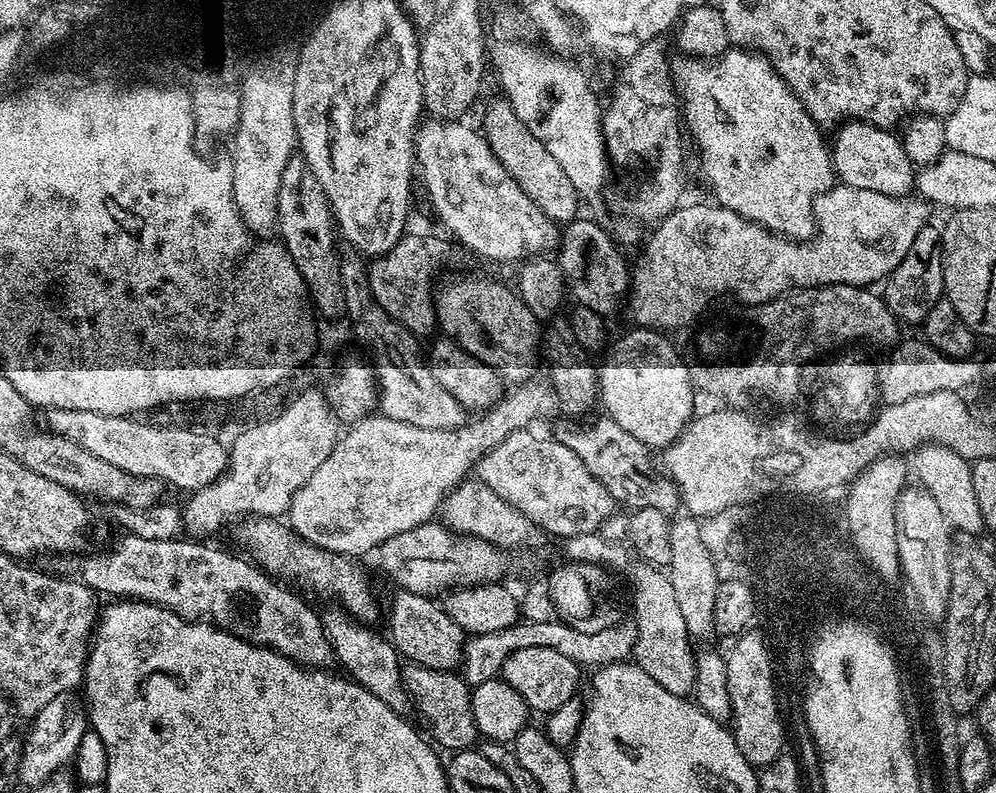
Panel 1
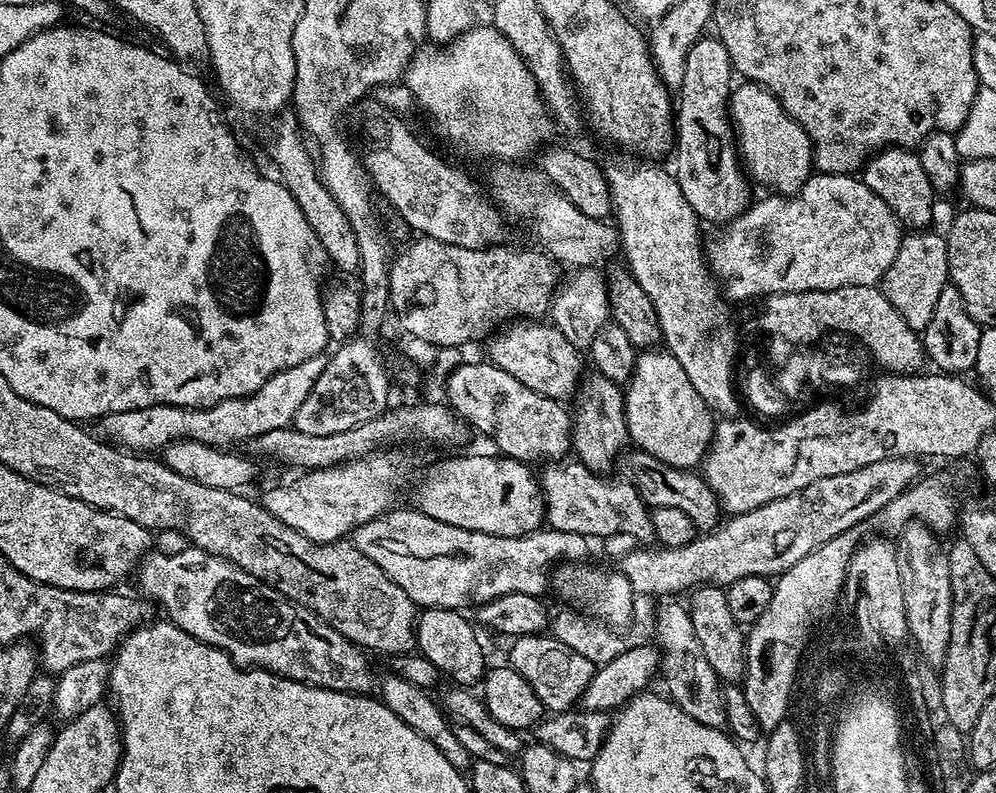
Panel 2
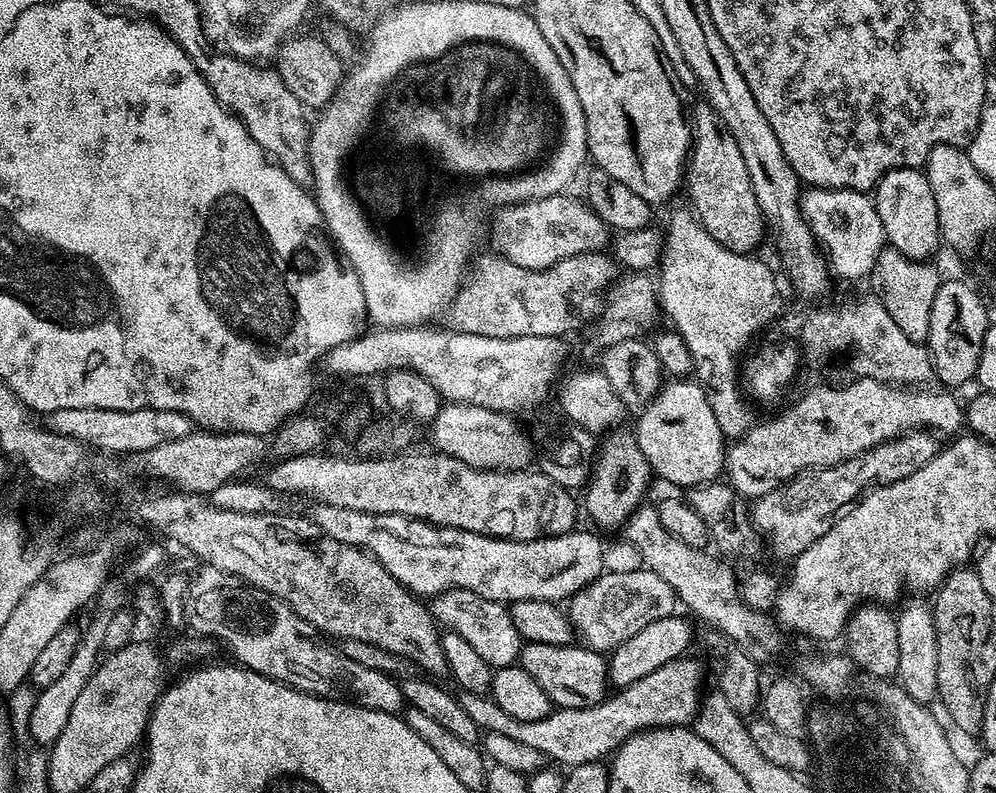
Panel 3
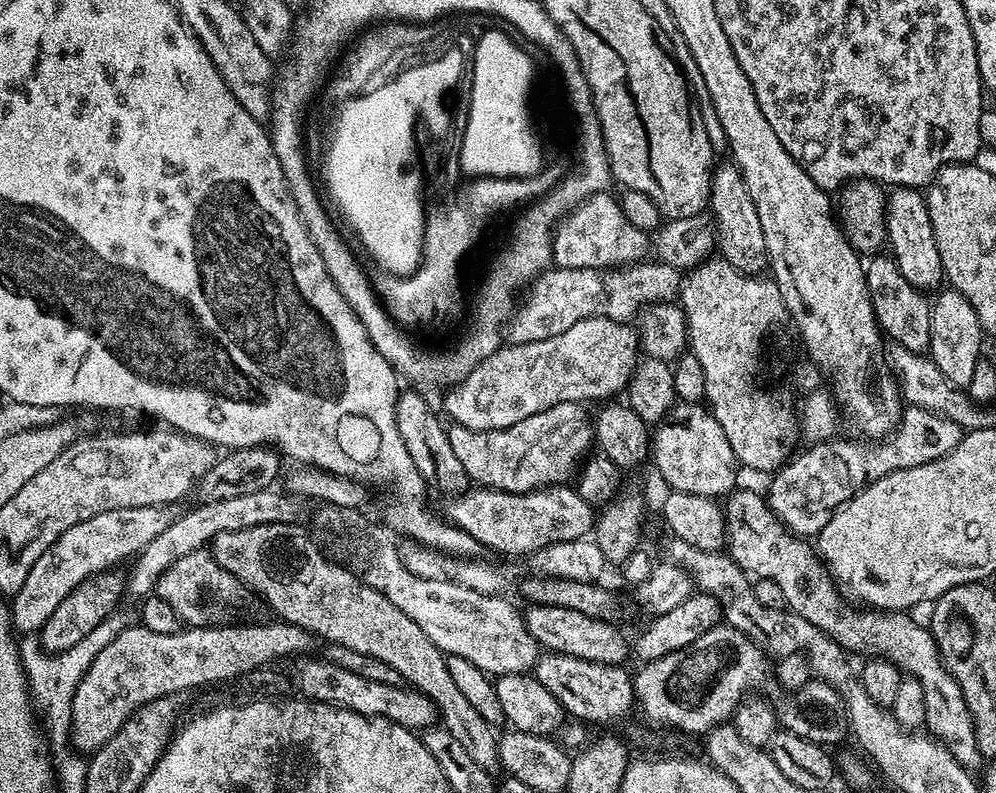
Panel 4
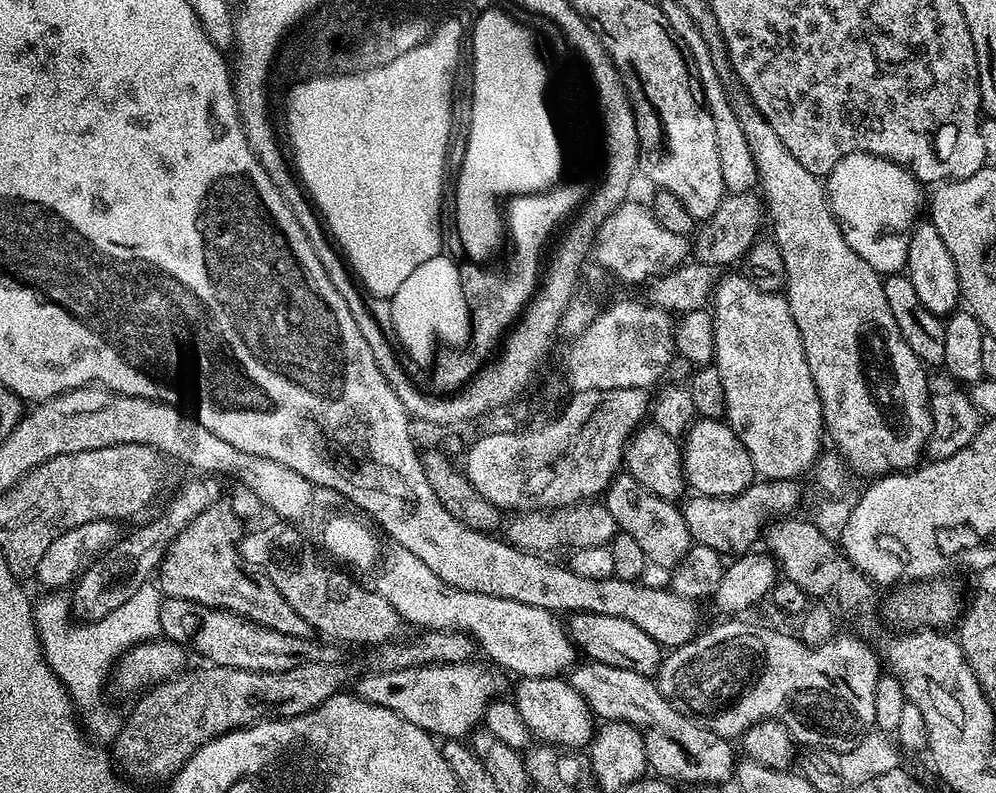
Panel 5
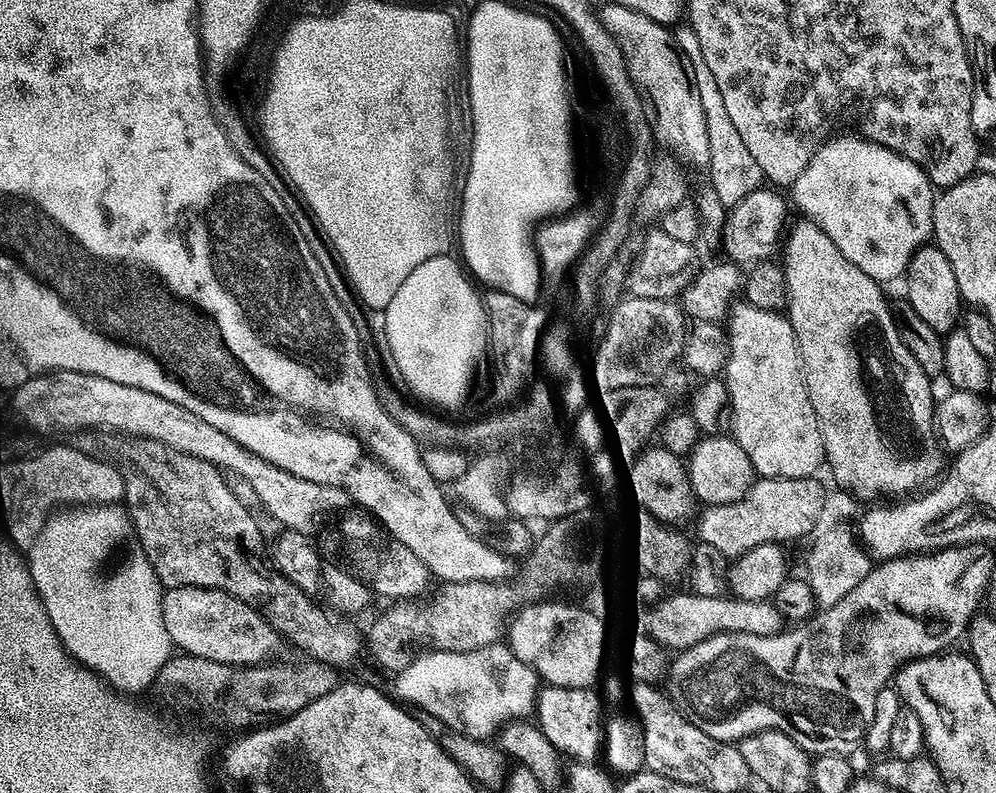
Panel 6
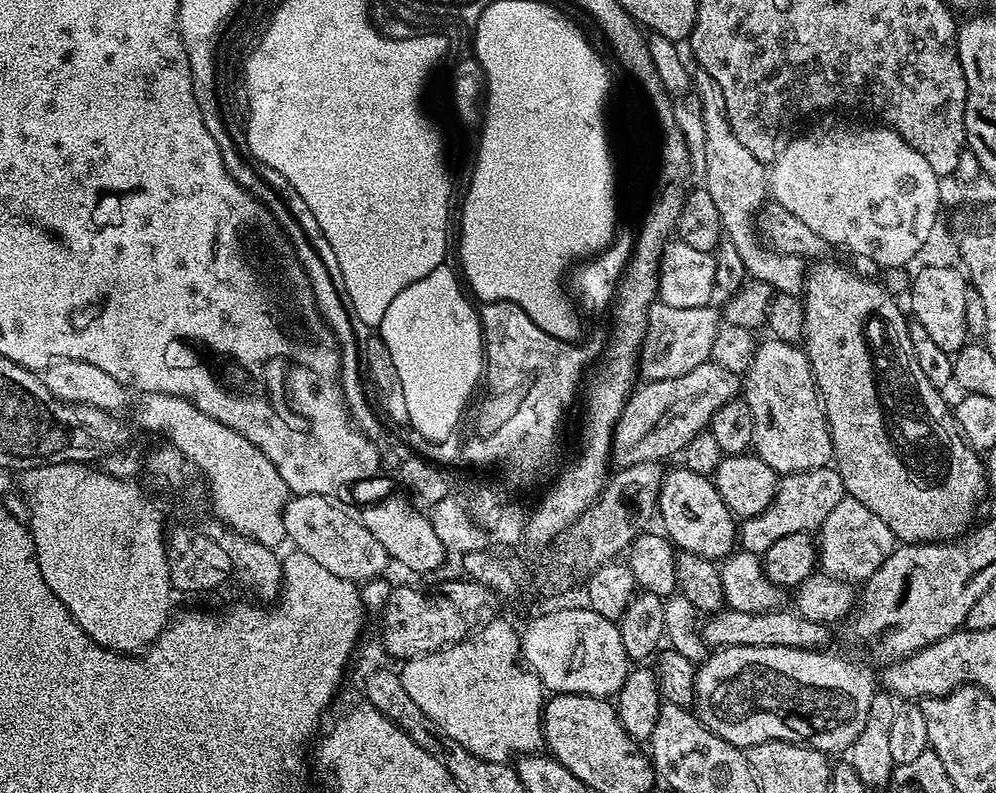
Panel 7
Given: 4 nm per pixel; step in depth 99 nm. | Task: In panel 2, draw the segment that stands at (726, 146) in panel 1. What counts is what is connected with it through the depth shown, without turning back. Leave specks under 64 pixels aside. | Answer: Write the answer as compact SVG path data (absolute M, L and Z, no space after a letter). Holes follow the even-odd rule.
M740 82L731 89L730 97L731 124L738 141L739 158L747 175L757 184L768 188L773 193L790 197L797 193L814 172L812 162L812 140L786 114L786 110L760 84Z

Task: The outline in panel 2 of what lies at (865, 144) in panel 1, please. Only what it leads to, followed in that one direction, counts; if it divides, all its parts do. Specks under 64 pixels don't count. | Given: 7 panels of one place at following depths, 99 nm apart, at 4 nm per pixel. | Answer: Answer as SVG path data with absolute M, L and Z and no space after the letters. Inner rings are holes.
M889 146L877 151L871 159L865 163L862 169L864 184L874 194L878 194L882 198L882 201L889 206L905 229L927 229L931 225L928 223L932 220L932 199L934 199L934 193L926 170L922 170L922 162L919 155L907 148Z

